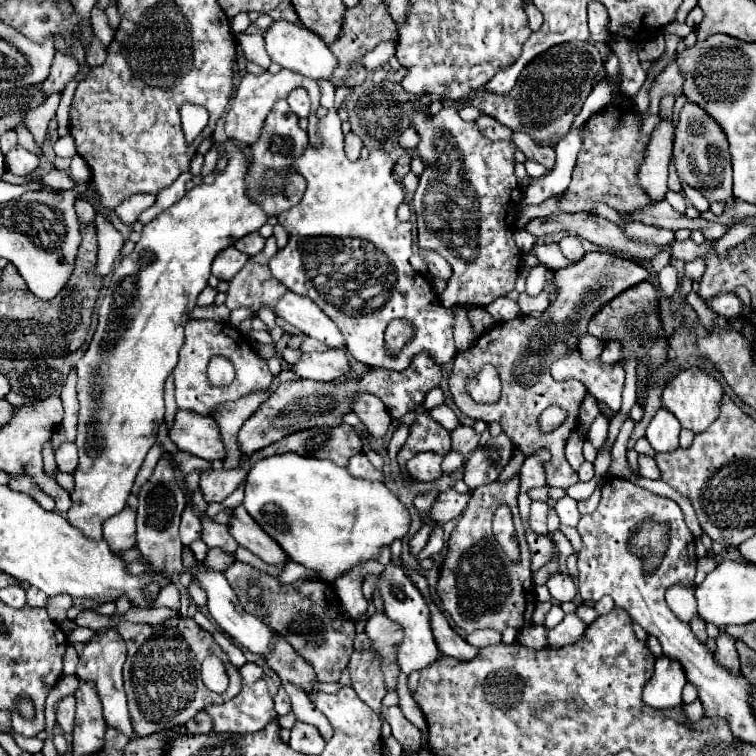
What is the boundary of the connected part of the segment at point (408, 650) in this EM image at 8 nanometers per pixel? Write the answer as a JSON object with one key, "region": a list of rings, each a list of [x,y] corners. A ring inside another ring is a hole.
{"region":[[[391,563],[385,567],[383,575],[379,577],[377,589],[381,589],[381,599],[383,599],[383,605],[385,605],[385,613],[393,621],[401,623],[403,631],[405,631],[405,639],[399,645],[399,653],[397,653],[401,671],[405,675],[411,675],[413,671],[421,671],[421,669],[433,665],[441,657],[441,651],[435,643],[435,637],[433,637],[433,631],[431,631],[431,613],[429,613],[427,601],[423,601],[421,591],[415,587],[415,583],[411,583],[411,579],[405,575],[405,571],[401,567],[395,567]]]}

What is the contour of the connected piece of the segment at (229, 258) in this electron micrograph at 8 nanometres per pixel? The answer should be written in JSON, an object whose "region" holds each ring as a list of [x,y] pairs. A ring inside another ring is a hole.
{"region":[[[227,247],[225,251],[221,251],[215,261],[213,261],[213,275],[219,281],[231,281],[241,269],[243,265],[249,261],[247,255],[243,255],[241,251],[237,251],[235,247]]]}

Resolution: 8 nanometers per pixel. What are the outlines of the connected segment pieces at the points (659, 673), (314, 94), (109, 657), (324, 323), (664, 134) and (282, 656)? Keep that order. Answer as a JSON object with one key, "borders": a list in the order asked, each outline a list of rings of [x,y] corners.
{"borders":[[[[661,655],[655,663],[655,673],[643,689],[643,701],[655,709],[671,709],[681,701],[681,691],[687,683],[683,675],[683,667],[675,663],[675,659],[667,659]]],[[[281,69],[277,75],[271,75],[271,73],[261,73],[261,75],[251,75],[251,73],[245,73],[243,79],[241,79],[241,85],[239,85],[239,91],[227,111],[227,117],[225,117],[225,133],[229,139],[233,141],[239,141],[239,143],[245,143],[245,145],[253,145],[257,139],[259,139],[259,131],[263,129],[263,119],[267,117],[267,111],[271,111],[271,107],[275,105],[277,99],[285,99],[289,95],[289,91],[297,89],[297,87],[303,87],[307,89],[309,93],[311,109],[308,117],[307,134],[309,138],[309,145],[315,148],[321,146],[321,139],[319,133],[317,133],[317,116],[316,111],[319,107],[319,97],[321,97],[321,91],[319,91],[319,85],[315,79],[307,79],[299,73],[293,73],[293,71],[287,71],[287,69]]],[[[115,629],[103,633],[103,635],[95,635],[81,651],[79,655],[79,665],[77,665],[77,677],[85,679],[85,681],[93,681],[97,685],[97,693],[99,699],[103,703],[103,717],[107,727],[121,731],[123,735],[127,735],[129,741],[137,739],[133,725],[131,725],[131,717],[129,717],[129,709],[127,709],[127,697],[123,691],[123,677],[121,677],[121,669],[125,663],[125,653],[127,647],[123,643],[123,639],[119,635],[115,635]]],[[[287,291],[277,303],[275,315],[295,327],[295,331],[305,333],[331,349],[345,347],[339,327],[335,327],[335,323],[331,323],[331,319],[327,319],[327,315],[323,315],[323,311],[319,311],[319,307],[303,295],[293,295],[293,291]]],[[[659,121],[647,145],[647,159],[639,169],[639,183],[651,201],[663,201],[667,193],[667,167],[673,149],[673,121]]],[[[277,635],[275,639],[275,651],[267,657],[267,665],[279,675],[283,683],[295,683],[307,693],[315,691],[313,683],[317,681],[317,675],[313,671],[313,665],[297,655],[281,635]]]]}

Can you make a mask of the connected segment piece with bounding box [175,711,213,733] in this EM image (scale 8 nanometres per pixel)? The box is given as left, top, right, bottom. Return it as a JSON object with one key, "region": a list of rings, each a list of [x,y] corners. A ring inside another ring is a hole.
{"region":[[[201,711],[187,725],[183,725],[183,727],[179,725],[175,729],[187,729],[189,733],[209,733],[213,727],[211,727],[211,717],[207,717],[205,711]]]}

